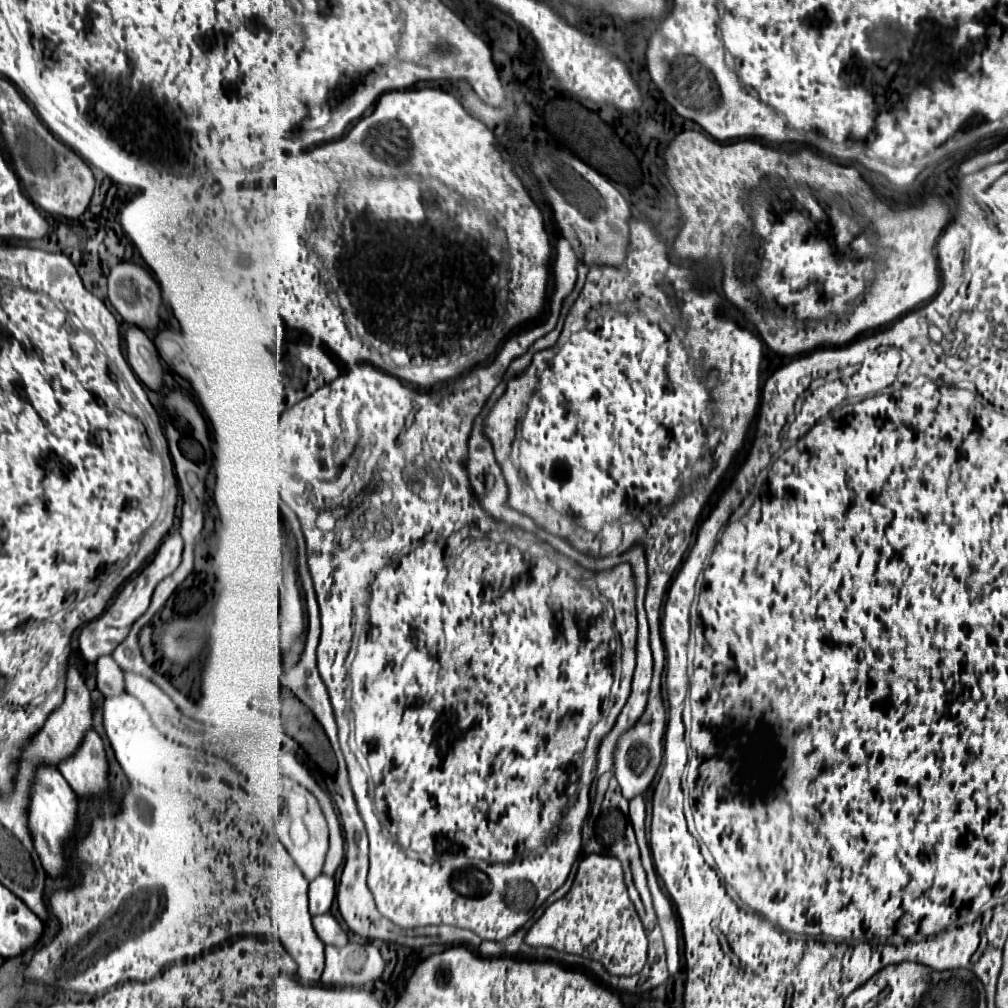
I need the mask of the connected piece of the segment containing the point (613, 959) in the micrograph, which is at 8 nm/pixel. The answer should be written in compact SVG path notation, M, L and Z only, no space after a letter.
M590 854L580 862L570 892L550 904L540 920L528 930L528 946L554 948L600 962L612 976L634 976L646 964L646 934L628 898L620 860L614 856Z

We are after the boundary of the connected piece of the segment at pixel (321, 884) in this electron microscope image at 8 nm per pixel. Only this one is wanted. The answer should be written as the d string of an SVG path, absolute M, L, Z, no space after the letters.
M320 874L316 880L312 880L310 888L308 888L310 914L312 916L326 914L330 910L330 906L332 906L334 894L336 894L336 882L334 882L334 878Z

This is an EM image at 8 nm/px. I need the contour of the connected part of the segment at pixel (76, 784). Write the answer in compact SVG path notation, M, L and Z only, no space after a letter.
M88 730L76 752L60 760L58 770L76 794L100 798L108 790L108 762L100 736L94 730Z

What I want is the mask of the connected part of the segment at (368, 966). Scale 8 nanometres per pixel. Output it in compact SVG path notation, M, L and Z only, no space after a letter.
M346 944L342 948L338 946L326 946L326 966L322 972L320 982L326 986L364 986L370 980L380 978L384 970L384 960L380 956L380 950L372 944Z

